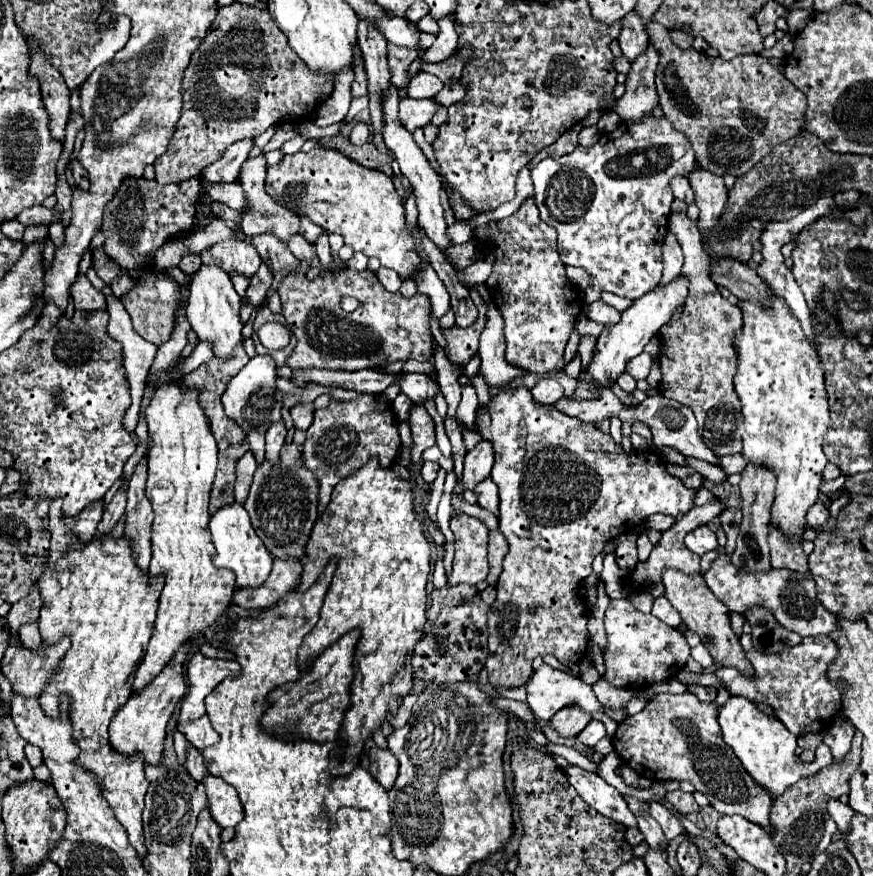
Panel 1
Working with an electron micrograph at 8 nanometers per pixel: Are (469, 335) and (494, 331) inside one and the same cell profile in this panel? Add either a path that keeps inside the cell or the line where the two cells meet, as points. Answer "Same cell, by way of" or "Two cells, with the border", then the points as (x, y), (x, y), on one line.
Two cells, with the border (469, 289), (478, 291), (480, 297), (486, 301), (486, 307), (488, 307), (486, 309), (486, 327), (484, 327), (480, 335), (477, 351)

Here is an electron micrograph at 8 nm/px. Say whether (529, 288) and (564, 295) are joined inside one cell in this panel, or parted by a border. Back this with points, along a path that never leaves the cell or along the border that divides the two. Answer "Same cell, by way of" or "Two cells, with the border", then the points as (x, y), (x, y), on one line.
Same cell, by way of (547, 292)

